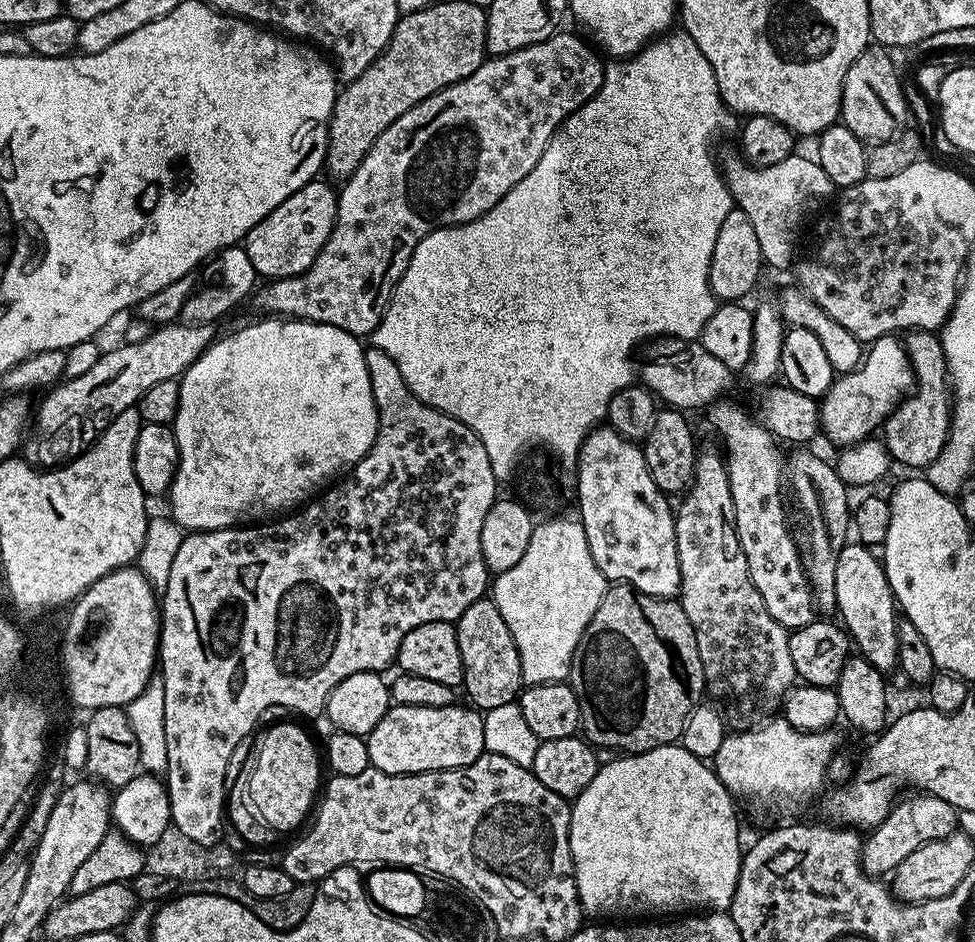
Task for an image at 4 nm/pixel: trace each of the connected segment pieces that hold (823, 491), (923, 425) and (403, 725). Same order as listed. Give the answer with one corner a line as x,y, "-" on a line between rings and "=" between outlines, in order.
808,448
797,449
791,458
787,459
787,487
790,489
790,496
796,499
800,512
804,515
804,540
800,544
800,561
804,563
804,573
808,575
808,581
812,587
812,603
816,606
817,613
830,614
836,612
836,575
838,574
837,554
841,552
850,534
850,500
848,504
849,487
837,474
835,465
829,464
818,455
808,451
=
918,330
907,333
903,337
902,343
904,349
908,351
908,357
912,363
914,387
884,421
882,443
895,463
897,460
898,463
905,464
908,468
927,470
936,461
938,454
942,454
948,441
948,432
952,428
954,397
948,379
946,354
942,350
939,335
934,332
=
459,703
446,706
392,704
382,722
366,737
371,767
386,774
410,774
470,766
470,762
486,750
484,718
475,707
460,707

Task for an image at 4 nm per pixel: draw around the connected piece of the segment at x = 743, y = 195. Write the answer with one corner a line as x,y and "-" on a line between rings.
733,154
722,160
722,175
735,207
743,210
758,233
758,246
762,246
765,265
769,269
784,268
788,263
791,265
792,255
796,252
796,235
800,232
804,216
818,211
820,203
828,195
833,195
834,186
830,178
826,178
826,170
822,170
815,159
808,157
807,160
799,154
790,155
782,162
774,162
774,166
765,168
755,168

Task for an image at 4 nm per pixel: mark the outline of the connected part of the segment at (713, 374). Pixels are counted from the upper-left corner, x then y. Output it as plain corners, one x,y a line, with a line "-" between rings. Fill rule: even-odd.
666,336
653,339
647,348
648,361
641,366
640,376
638,372
639,383
667,407
677,410
707,409
717,403
723,397
720,395
732,384
733,369
722,366
714,354
701,346
699,339
678,340
675,336

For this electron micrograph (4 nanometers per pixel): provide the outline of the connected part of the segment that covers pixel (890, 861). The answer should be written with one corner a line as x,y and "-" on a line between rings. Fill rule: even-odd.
912,794
916,796
905,795
897,799
888,811
886,817
877,828
871,829
867,833
860,849
860,861
864,871
869,876
884,878
895,873
902,859
900,844
915,846
918,844
927,844
930,840
941,840
950,833
957,831
958,809
953,804
947,804
942,798
930,796
927,794
-
905,799
905,800
904,800

